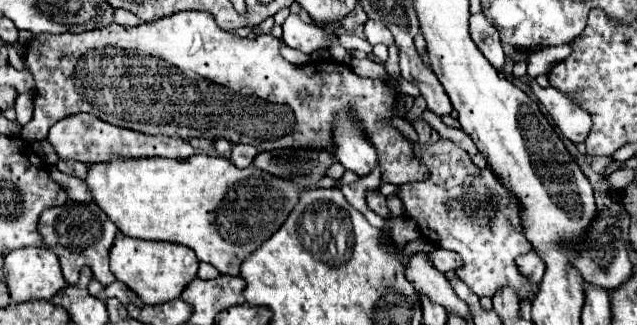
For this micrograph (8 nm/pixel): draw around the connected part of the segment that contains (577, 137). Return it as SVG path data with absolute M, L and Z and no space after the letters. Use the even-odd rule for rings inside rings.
M532 83L534 95L540 99L540 103L546 107L546 111L552 115L560 131L566 139L574 143L582 143L590 129L592 129L592 117L586 109L582 109L570 93L564 93L556 87L542 89L538 83Z

